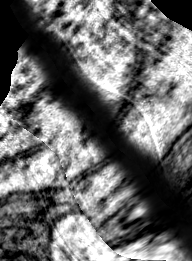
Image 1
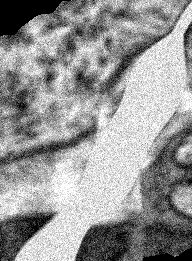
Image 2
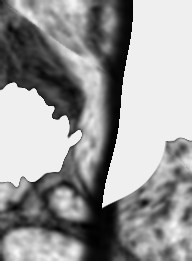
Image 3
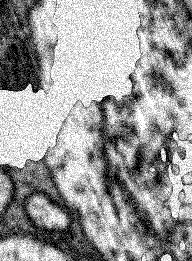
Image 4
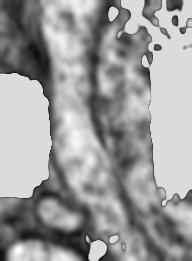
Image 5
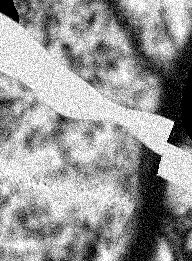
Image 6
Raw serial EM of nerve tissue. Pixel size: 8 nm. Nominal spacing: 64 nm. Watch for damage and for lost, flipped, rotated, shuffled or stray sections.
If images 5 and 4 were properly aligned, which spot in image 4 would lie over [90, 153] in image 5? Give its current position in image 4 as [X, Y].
[82, 150]

